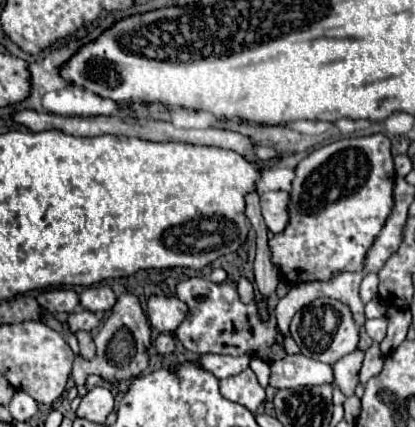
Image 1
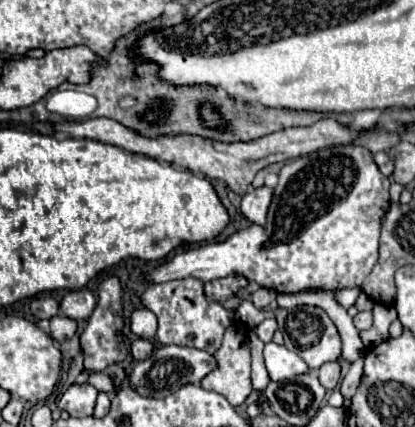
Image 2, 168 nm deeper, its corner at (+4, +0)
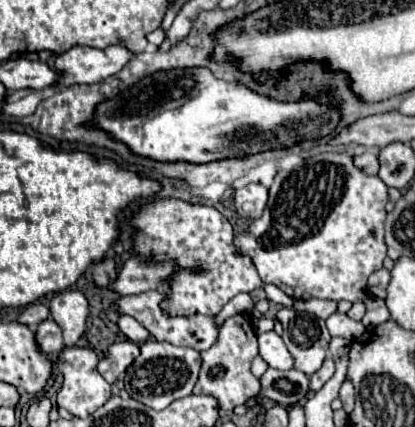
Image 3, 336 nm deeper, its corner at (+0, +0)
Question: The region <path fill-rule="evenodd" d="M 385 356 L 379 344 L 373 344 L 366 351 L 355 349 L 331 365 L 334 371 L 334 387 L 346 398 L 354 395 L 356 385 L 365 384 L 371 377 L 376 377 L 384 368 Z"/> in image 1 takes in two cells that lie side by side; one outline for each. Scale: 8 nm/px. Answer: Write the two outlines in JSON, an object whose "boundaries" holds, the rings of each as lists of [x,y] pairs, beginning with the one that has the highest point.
{"boundaries":[[[[373,344],[365,351],[364,362],[359,373],[359,383],[365,384],[371,377],[376,377],[384,368],[385,356],[380,351],[379,344]]],[[[355,349],[353,353],[348,353],[331,365],[334,371],[334,387],[341,390],[346,398],[354,395],[354,389],[359,385],[359,373],[364,357],[364,351]]]]}

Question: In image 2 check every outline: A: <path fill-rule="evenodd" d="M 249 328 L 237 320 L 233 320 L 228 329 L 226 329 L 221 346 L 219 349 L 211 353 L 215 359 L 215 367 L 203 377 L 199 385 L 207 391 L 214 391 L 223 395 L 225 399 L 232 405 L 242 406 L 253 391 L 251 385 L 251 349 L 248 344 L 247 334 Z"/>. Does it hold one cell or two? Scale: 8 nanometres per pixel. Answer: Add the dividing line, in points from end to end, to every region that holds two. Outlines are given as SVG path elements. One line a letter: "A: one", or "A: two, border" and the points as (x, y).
A: one

